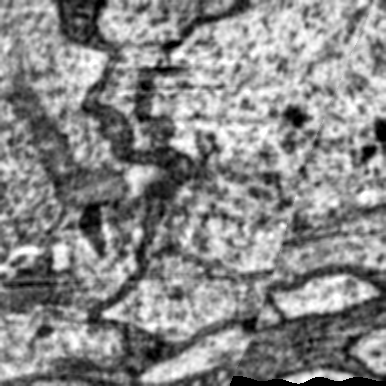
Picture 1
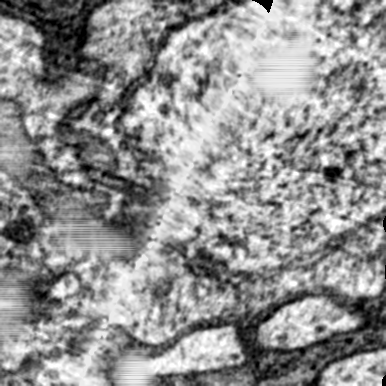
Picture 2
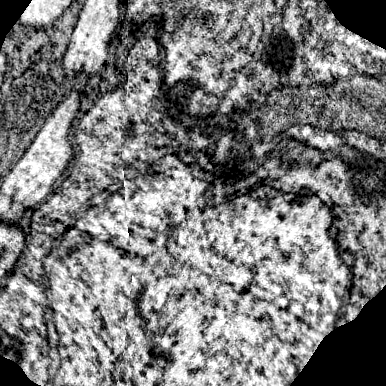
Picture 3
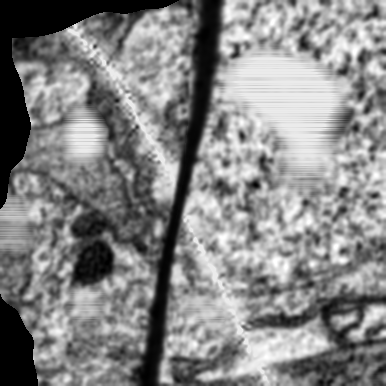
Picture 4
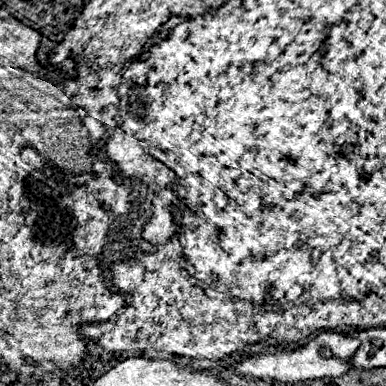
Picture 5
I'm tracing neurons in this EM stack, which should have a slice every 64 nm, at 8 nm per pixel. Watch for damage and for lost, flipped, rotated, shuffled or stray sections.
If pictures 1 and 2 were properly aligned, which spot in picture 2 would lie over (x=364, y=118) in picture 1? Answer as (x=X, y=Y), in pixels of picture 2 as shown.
(x=329, y=147)

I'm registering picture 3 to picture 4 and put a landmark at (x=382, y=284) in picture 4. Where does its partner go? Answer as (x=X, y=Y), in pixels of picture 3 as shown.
(x=13, y=298)

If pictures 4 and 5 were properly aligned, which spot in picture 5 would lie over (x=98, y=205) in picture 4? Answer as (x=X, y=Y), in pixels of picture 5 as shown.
(x=60, y=163)

